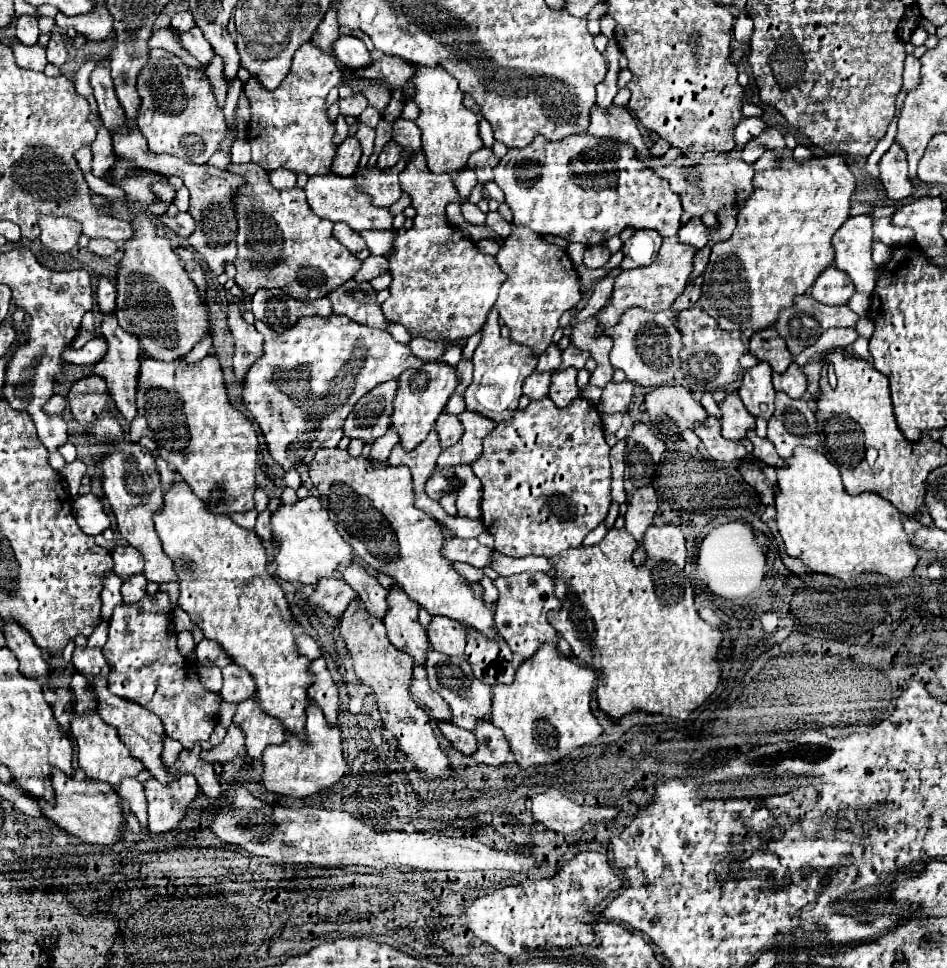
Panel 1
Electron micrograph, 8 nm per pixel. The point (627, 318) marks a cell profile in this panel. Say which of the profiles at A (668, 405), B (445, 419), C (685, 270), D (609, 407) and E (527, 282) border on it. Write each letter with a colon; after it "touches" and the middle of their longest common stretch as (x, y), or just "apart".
A: touches (661, 385)
B: apart
C: touches (635, 306)
D: touches (632, 382)
E: apart

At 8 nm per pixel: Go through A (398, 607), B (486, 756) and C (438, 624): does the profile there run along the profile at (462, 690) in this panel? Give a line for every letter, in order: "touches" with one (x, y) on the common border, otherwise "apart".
A: touches (425, 656)
B: touches (477, 720)
C: touches (445, 653)

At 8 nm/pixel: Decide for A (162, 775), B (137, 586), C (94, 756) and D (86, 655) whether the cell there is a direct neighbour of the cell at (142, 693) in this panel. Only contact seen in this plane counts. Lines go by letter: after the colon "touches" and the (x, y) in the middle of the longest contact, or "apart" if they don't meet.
A: touches (137, 703)
B: touches (134, 601)
C: apart
D: touches (107, 663)

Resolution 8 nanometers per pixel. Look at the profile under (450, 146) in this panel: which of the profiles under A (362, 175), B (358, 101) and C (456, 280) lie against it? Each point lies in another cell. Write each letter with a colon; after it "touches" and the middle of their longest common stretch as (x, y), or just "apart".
A: apart
B: apart
C: touches (429, 168)

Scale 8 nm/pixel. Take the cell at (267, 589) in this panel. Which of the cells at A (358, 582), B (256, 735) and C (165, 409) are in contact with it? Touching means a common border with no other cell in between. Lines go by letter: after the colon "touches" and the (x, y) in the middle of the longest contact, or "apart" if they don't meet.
A: apart
B: touches (269, 714)
C: touches (192, 489)

